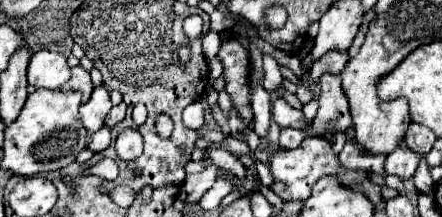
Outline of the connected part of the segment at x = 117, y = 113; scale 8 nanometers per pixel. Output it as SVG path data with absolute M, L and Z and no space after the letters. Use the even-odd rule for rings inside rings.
M119 103L119 105L115 105L115 107L109 111L109 115L107 115L105 123L107 123L109 127L113 127L115 123L123 121L123 117L125 117L125 111L127 111L127 105L125 105L125 103Z

